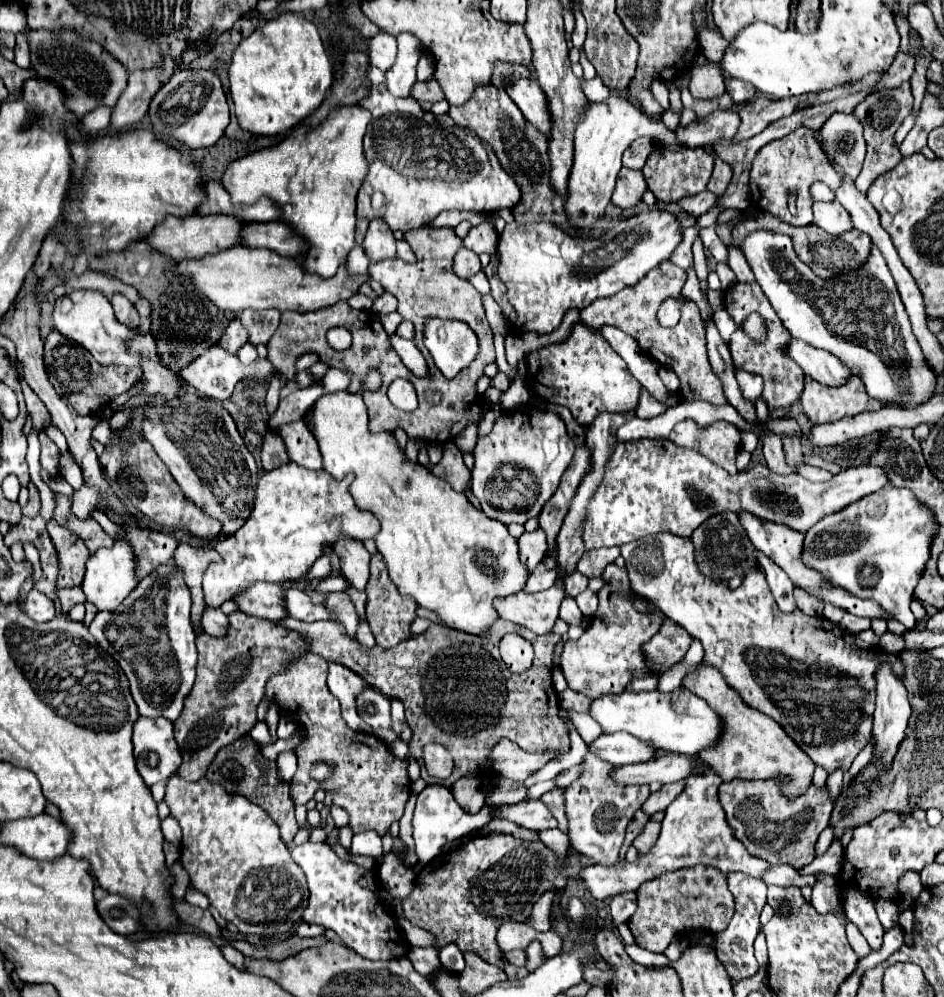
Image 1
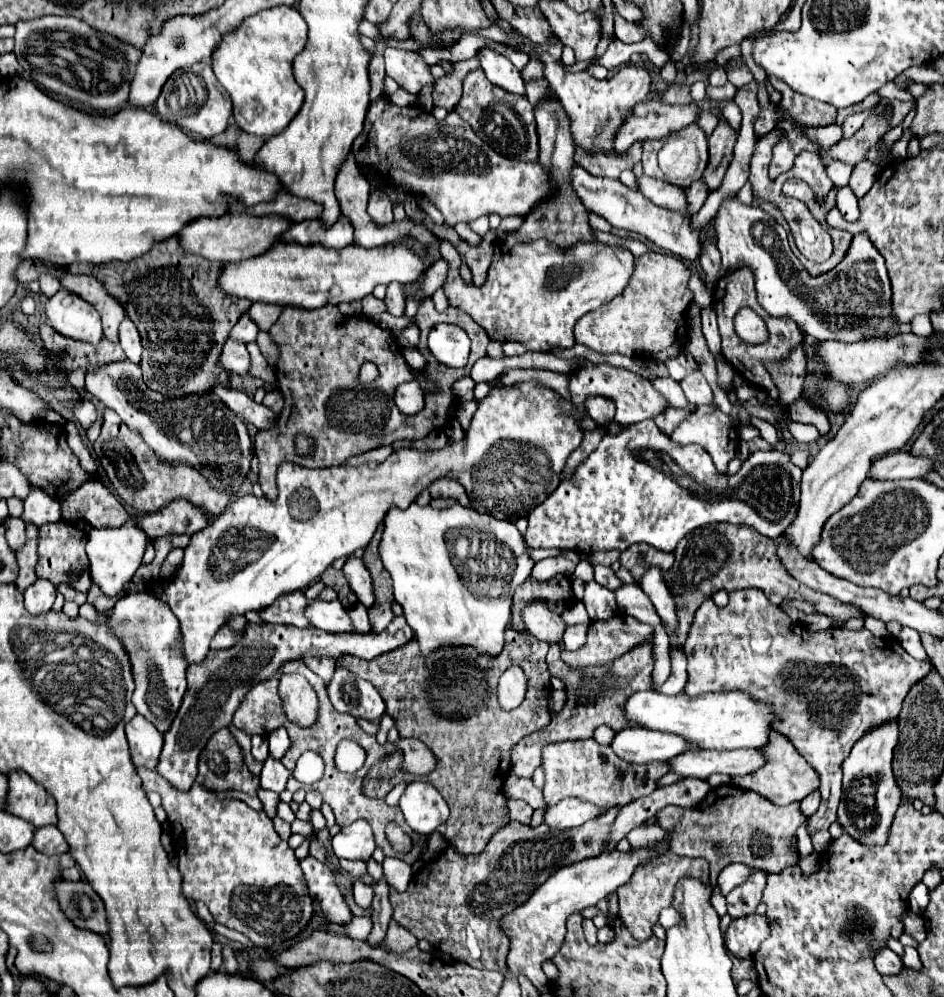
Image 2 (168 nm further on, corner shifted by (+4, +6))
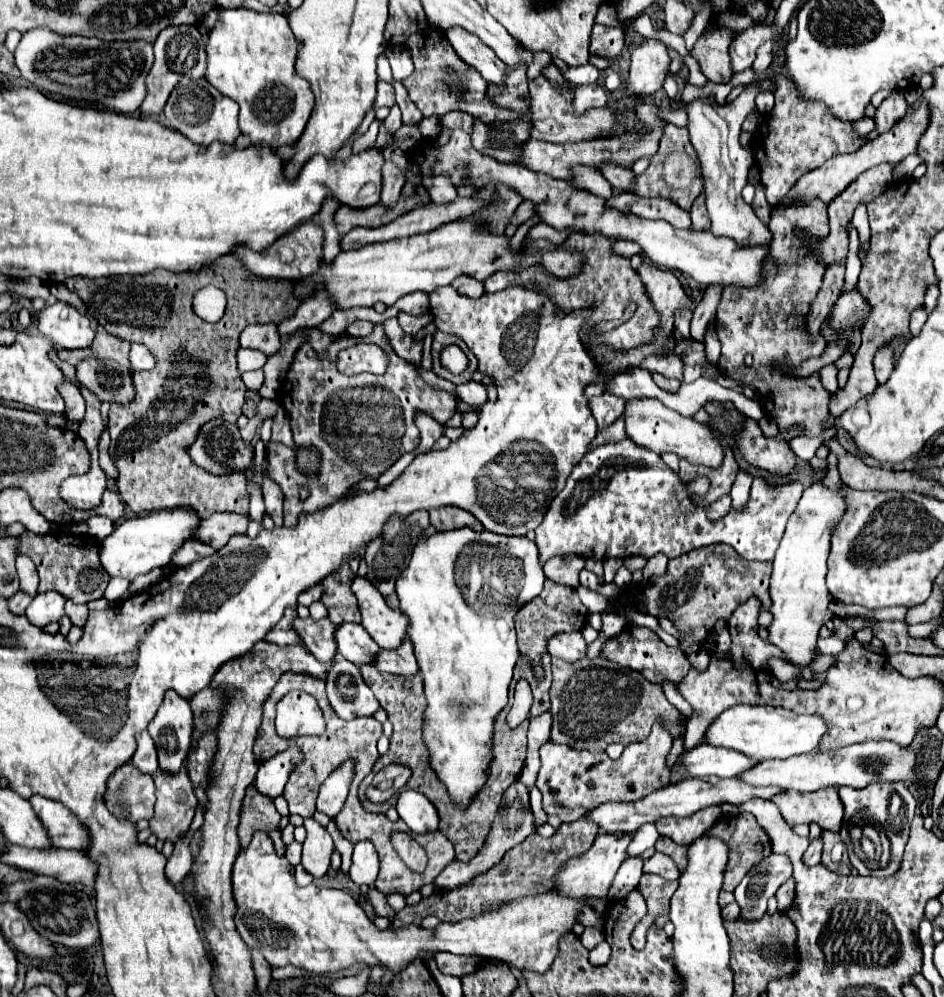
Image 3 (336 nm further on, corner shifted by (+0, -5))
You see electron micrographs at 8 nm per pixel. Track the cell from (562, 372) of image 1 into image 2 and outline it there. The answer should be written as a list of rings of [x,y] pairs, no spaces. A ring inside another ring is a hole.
[[[579,359],[585,365],[579,365],[575,371],[567,373],[569,379],[569,395],[571,395],[571,403],[573,405],[583,405],[589,397],[605,397],[611,399],[617,407],[615,411],[615,421],[619,425],[631,425],[631,423],[639,423],[643,419],[651,419],[657,413],[663,413],[669,405],[667,401],[653,389],[653,385],[631,373],[629,369],[621,369],[621,367],[613,367],[607,363],[599,363],[593,365],[589,359]]]

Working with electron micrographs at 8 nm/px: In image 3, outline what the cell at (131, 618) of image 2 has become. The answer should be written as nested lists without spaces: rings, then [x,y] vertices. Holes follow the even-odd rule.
[[[169,692],[147,730],[155,740],[159,768],[167,774],[179,774],[189,752],[193,732],[193,712],[189,702],[181,700],[175,692]]]

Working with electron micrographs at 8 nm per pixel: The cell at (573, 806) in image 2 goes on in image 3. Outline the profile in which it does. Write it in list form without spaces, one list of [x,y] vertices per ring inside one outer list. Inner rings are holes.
[[[687,778],[687,780],[681,780],[677,784],[669,784],[665,788],[659,788],[655,792],[651,792],[649,796],[641,798],[641,800],[635,800],[633,804],[601,804],[601,808],[595,808],[593,812],[587,814],[587,818],[595,820],[601,828],[605,828],[607,832],[635,832],[639,826],[647,824],[647,822],[655,822],[663,816],[691,816],[693,812],[701,810],[701,808],[707,808],[707,806],[721,806],[721,804],[733,804],[733,806],[739,806],[747,800],[753,800],[753,798],[763,798],[763,800],[771,800],[773,796],[781,794],[783,788],[777,788],[777,786],[767,786],[767,788],[761,788],[761,786],[751,786],[751,784],[745,784],[743,780],[719,780],[717,784],[709,784],[701,778]]]

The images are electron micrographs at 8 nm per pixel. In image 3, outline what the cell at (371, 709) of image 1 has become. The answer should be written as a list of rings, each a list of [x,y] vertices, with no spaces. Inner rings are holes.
[[[337,658],[327,670],[327,698],[339,718],[353,720],[359,716],[373,716],[379,702],[365,684],[359,668],[345,658]]]

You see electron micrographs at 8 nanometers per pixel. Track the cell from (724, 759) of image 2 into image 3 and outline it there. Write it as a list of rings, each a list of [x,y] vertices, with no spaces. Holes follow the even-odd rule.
[[[867,740],[835,750],[815,750],[801,756],[791,756],[787,760],[763,760],[749,772],[749,776],[737,776],[753,786],[779,786],[799,792],[815,792],[821,788],[865,788],[875,782],[917,782],[917,754],[903,748],[891,740]]]

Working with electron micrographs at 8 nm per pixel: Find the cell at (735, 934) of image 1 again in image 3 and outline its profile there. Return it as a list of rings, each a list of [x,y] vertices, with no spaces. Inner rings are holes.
[[[769,854],[737,886],[735,900],[741,904],[741,920],[761,918],[767,910],[767,900],[775,896],[781,884],[793,876],[793,866],[785,854]]]

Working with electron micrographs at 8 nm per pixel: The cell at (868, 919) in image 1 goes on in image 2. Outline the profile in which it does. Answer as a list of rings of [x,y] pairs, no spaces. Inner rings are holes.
[[[881,947],[881,949],[877,949],[877,953],[875,953],[875,967],[877,967],[877,971],[879,973],[897,973],[899,969],[901,969],[901,959],[899,959],[899,955],[895,955],[889,947]]]

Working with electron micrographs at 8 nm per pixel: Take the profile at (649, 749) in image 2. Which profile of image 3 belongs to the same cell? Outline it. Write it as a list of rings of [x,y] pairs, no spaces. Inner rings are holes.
[[[701,744],[685,752],[681,758],[681,764],[689,770],[691,776],[707,780],[709,776],[737,778],[745,770],[753,768],[757,762],[753,762],[749,756],[737,750],[717,748],[713,744]]]

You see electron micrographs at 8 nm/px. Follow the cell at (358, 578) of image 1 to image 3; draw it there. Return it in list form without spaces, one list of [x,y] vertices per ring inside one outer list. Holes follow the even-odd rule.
[[[355,578],[353,594],[359,600],[363,626],[383,650],[395,650],[407,638],[409,618],[401,610],[391,610],[379,590],[367,578]]]

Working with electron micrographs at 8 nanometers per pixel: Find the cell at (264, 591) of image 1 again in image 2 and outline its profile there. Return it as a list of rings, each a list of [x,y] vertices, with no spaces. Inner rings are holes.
[[[293,591],[277,597],[277,601],[259,611],[259,617],[265,623],[281,623],[281,625],[299,625],[305,627],[309,621],[303,615],[305,609],[305,595],[303,591]]]

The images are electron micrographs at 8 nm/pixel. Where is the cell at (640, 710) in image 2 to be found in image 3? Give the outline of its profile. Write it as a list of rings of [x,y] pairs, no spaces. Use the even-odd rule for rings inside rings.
[[[741,704],[737,708],[725,710],[713,724],[707,728],[707,742],[713,746],[733,748],[737,752],[745,752],[753,756],[753,760],[771,760],[771,758],[789,758],[795,754],[813,752],[819,748],[821,738],[827,732],[827,724],[821,716],[805,716],[795,714],[785,708],[773,706],[747,706]]]

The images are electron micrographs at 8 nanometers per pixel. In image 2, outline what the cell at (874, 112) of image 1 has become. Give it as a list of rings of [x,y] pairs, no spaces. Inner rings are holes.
[[[881,97],[881,101],[871,109],[871,115],[863,123],[863,127],[851,139],[843,139],[841,143],[833,145],[833,149],[827,151],[827,159],[839,159],[849,165],[863,161],[867,153],[873,149],[873,145],[889,129],[897,127],[905,119],[911,107],[913,107],[913,101]]]

